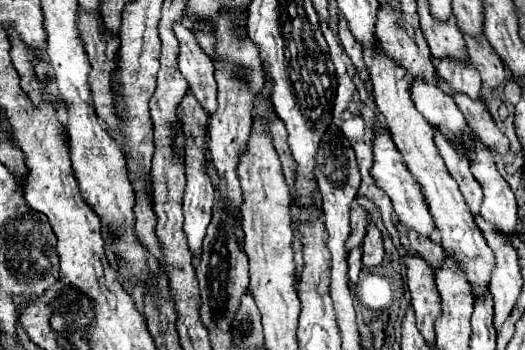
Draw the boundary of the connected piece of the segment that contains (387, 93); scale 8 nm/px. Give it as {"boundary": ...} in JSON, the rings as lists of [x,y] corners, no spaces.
{"boundary":[[[385,52],[383,56],[373,56],[373,64],[369,68],[371,84],[373,84],[373,98],[379,108],[379,112],[385,118],[387,130],[393,136],[393,142],[397,150],[403,154],[407,168],[417,178],[417,182],[423,186],[423,194],[427,198],[427,204],[431,208],[431,214],[435,216],[437,230],[441,236],[443,250],[465,268],[465,276],[471,284],[473,298],[483,298],[489,292],[489,280],[495,268],[495,254],[487,246],[483,232],[477,228],[463,194],[459,192],[455,180],[451,180],[443,158],[439,156],[435,142],[433,142],[433,126],[423,120],[423,116],[417,112],[415,104],[409,98],[409,84],[403,80],[403,68],[399,68]]]}

